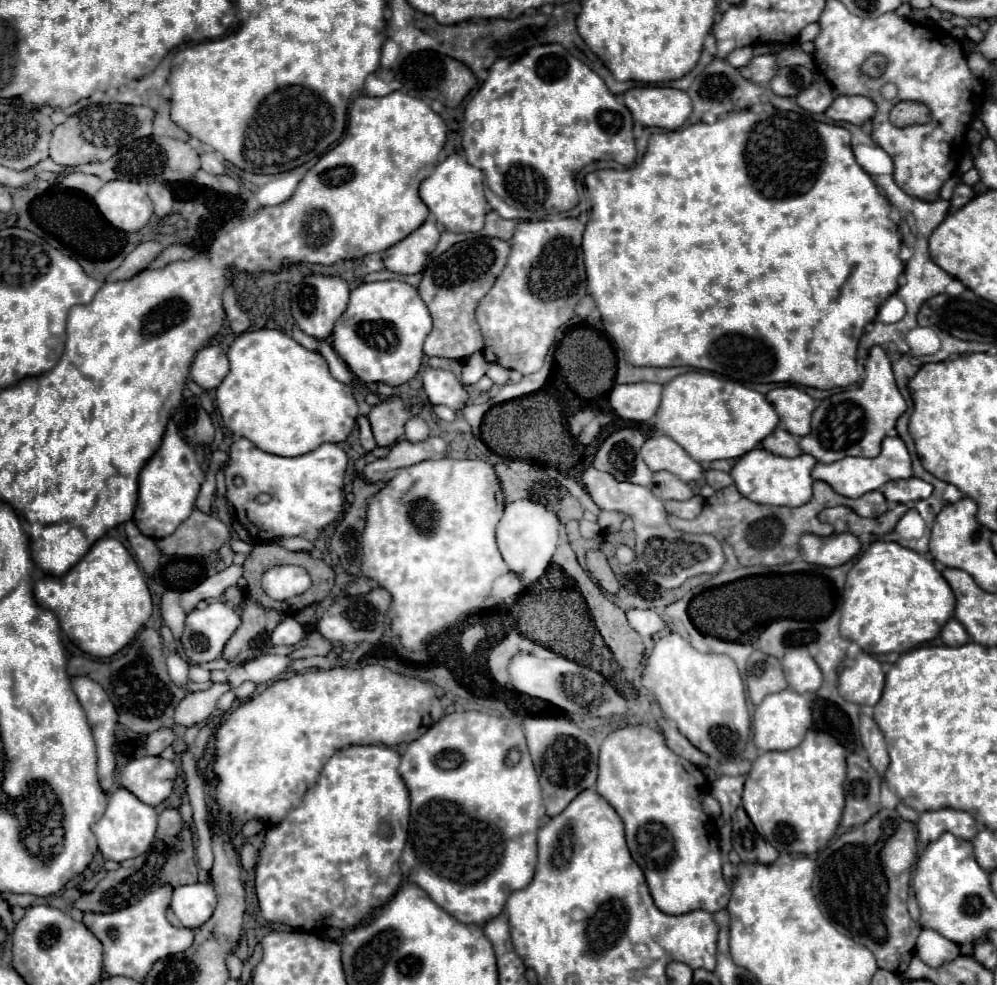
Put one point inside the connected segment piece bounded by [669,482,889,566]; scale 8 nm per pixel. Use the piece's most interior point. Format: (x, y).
(767, 535)

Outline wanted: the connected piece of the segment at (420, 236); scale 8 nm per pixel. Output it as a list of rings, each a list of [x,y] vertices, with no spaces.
[[[431,218],[405,240],[397,242],[383,254],[385,268],[397,274],[417,274],[425,268],[427,256],[435,250],[441,236],[439,224]]]

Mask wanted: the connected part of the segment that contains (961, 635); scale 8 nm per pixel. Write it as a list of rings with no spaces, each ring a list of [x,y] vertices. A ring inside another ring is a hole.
[[[951,618],[951,620],[943,626],[941,640],[943,640],[947,646],[963,646],[963,644],[967,644],[969,634],[967,634],[967,630],[963,628],[963,624],[961,624],[959,620]]]

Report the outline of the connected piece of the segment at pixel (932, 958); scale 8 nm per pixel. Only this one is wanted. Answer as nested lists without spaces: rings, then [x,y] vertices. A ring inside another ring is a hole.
[[[921,930],[919,938],[917,938],[917,948],[915,954],[925,962],[925,964],[943,964],[943,960],[953,960],[955,956],[959,956],[959,946],[947,938],[943,938],[941,934],[937,934],[935,930]]]

